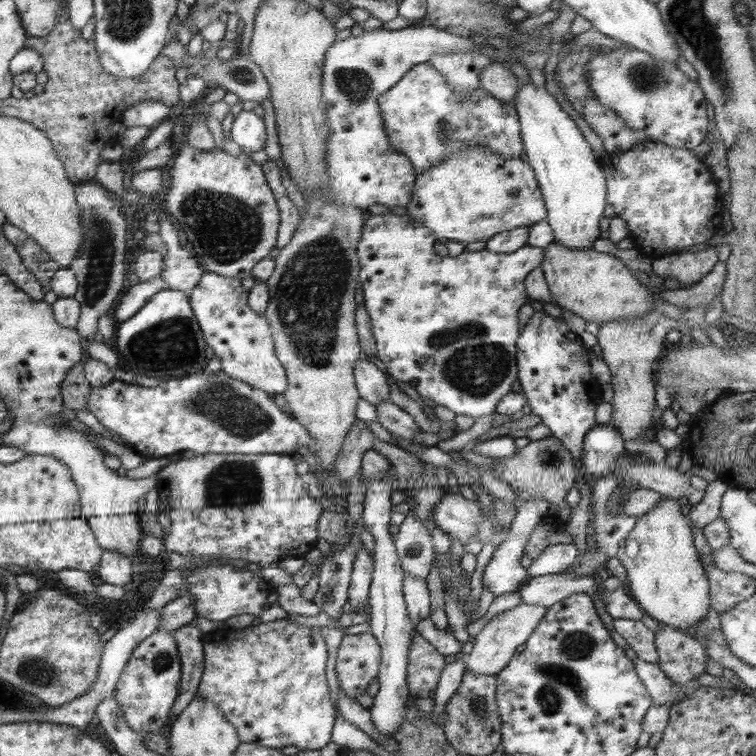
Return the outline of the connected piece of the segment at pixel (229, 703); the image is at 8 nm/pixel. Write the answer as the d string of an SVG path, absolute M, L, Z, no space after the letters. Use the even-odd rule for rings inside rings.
M288 617L274 619L257 626L233 629L227 625L203 641L206 664L199 685L198 696L212 702L232 723L244 743L281 749L296 746L299 750L320 750L331 741L331 732L336 720L336 709L326 681L326 642L320 627L304 627Z

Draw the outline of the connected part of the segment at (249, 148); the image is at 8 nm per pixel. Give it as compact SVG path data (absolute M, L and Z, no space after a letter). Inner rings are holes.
M242 109L233 121L230 135L242 153L258 152L264 149L266 142L264 119L254 111Z

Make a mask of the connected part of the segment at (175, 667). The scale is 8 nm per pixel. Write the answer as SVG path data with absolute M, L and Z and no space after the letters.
M158 629L155 634L144 639L132 653L116 684L114 698L123 707L124 718L136 732L144 737L150 733L164 734L167 730L167 722L172 718L172 706L179 698L182 681L183 664L178 644L172 634Z

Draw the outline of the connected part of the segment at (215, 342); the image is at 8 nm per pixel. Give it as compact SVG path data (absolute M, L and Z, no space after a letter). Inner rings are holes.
M206 271L190 292L192 311L203 329L203 337L208 341L209 348L222 363L222 371L229 377L243 380L250 386L267 391L269 395L284 394L288 386L286 369L276 353L270 323L265 315L252 311L250 294L251 290L244 288L242 278L228 278Z

